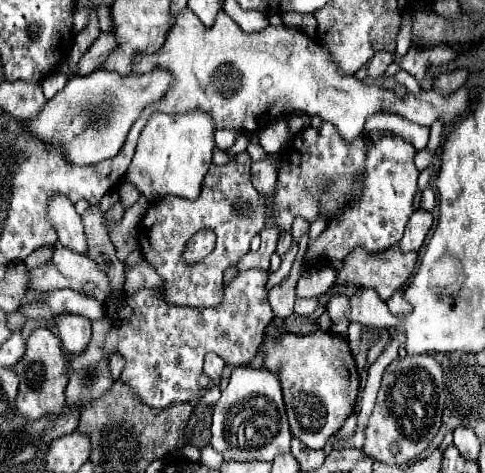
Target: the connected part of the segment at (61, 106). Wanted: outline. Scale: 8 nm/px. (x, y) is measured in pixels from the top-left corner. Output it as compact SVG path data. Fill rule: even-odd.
M95 70L91 72L89 76L75 76L67 82L67 86L53 98L53 100L47 100L45 108L41 110L39 116L27 120L27 130L31 134L37 134L39 138L43 138L45 142L59 142L63 148L65 148L65 156L71 164L97 164L97 162L103 162L107 158L113 158L115 154L119 154L125 138L127 138L127 132L131 130L135 118L139 118L141 110L159 100L171 86L171 74L167 70L153 70L149 74L143 74L143 76L119 76L117 72L107 72L107 70Z

